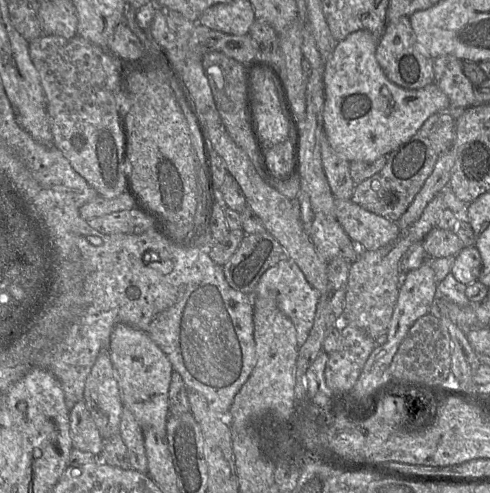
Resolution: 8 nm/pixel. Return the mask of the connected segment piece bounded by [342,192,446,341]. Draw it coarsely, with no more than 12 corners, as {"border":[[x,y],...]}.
{"border":[[443,192],[396,240],[359,250],[342,323],[375,341],[387,332],[403,277],[399,262],[437,226]]}

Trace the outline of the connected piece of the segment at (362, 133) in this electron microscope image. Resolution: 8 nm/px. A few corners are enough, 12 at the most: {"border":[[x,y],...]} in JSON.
{"border":[[368,30],[325,63],[323,128],[350,163],[387,156],[449,98],[392,83]]}

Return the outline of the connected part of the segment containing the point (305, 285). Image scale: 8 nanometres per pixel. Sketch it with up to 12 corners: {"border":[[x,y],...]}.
{"border":[[292,259],[261,276],[252,296],[275,298],[296,329],[298,348],[321,294]]}

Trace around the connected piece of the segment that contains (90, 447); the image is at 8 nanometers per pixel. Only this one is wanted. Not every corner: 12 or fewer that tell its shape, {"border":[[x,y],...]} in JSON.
{"border":[[84,399],[70,411],[73,448],[100,455],[102,437]]}

